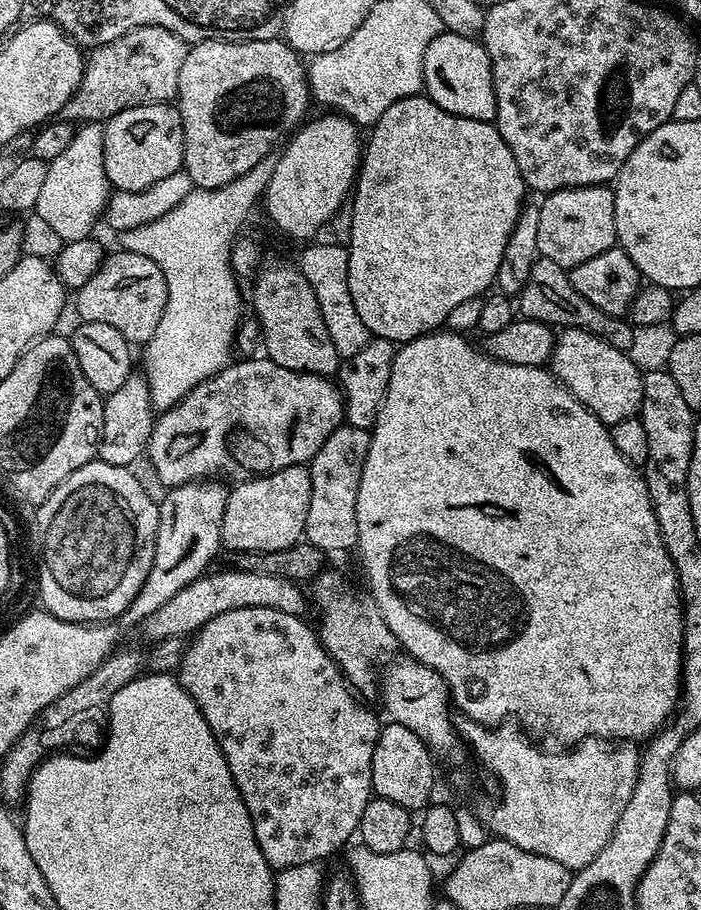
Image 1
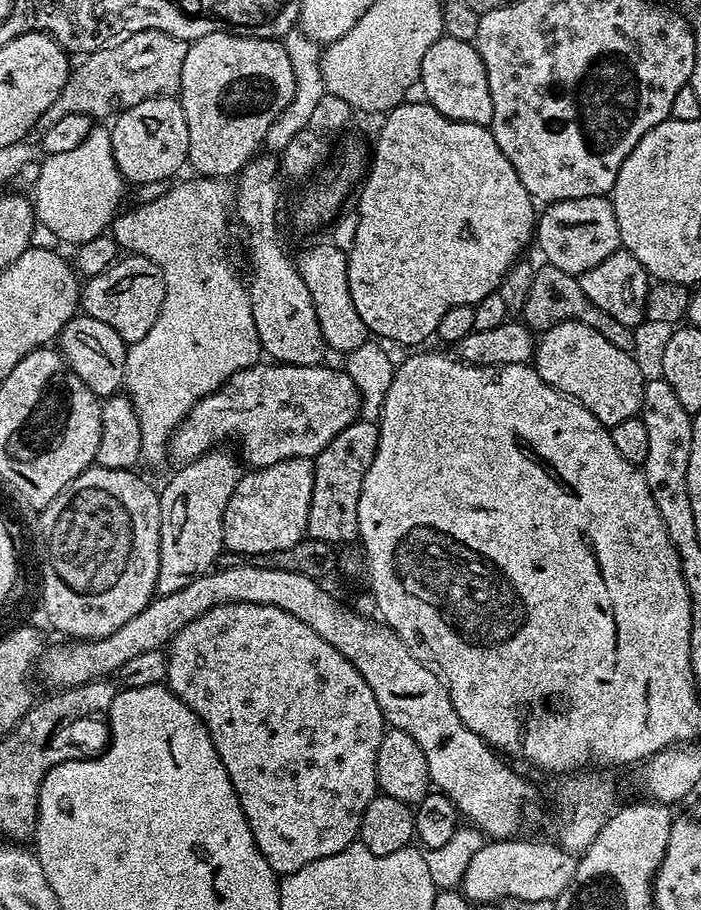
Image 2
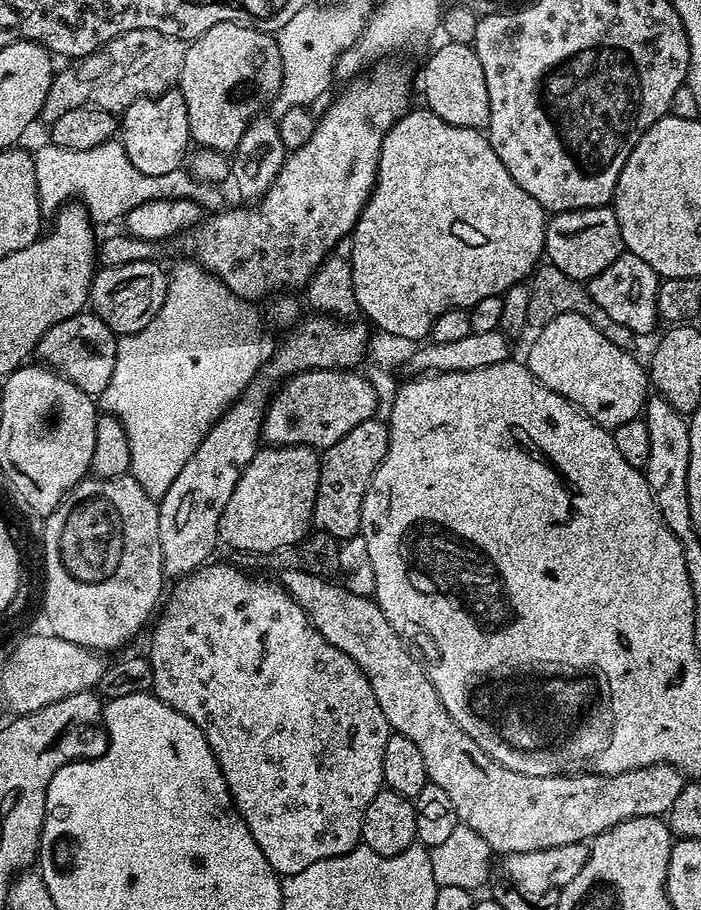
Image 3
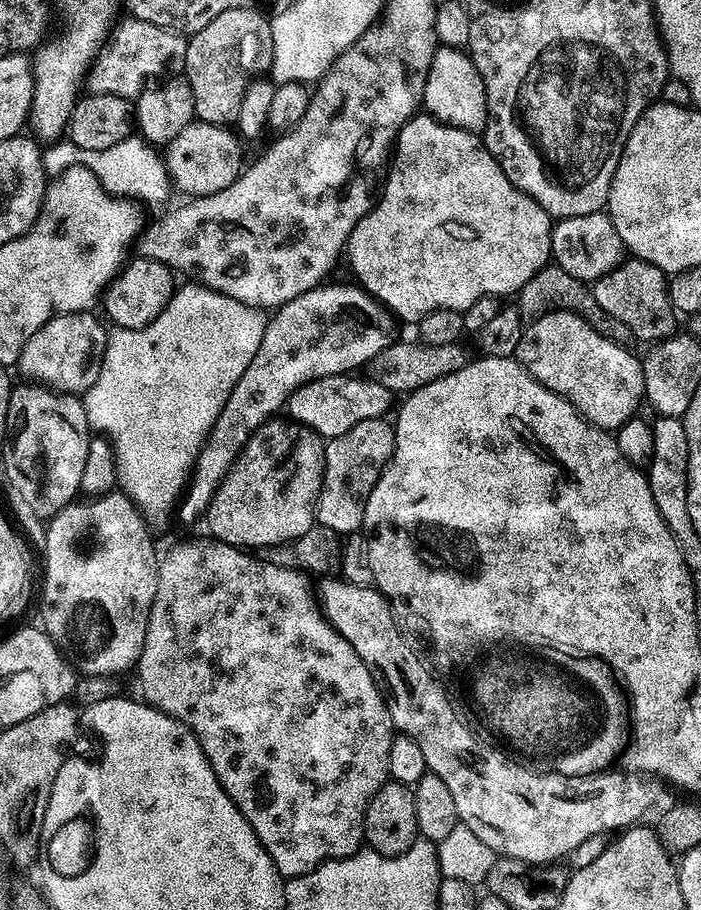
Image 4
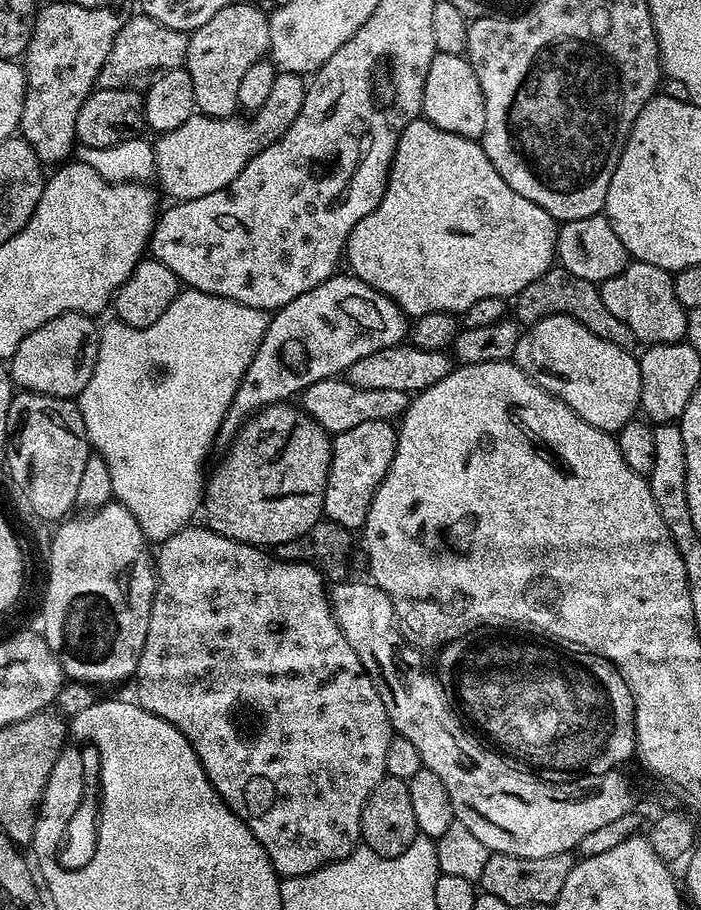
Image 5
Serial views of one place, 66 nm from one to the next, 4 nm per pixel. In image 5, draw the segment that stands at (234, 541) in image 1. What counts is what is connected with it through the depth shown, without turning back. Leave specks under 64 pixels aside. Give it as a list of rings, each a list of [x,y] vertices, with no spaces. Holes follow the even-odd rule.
[[[281,402],[279,404],[268,404],[260,409],[255,416],[244,421],[239,432],[231,437],[228,453],[220,460],[220,465],[216,469],[211,469],[207,477],[202,493],[202,516],[205,516],[207,527],[212,528],[218,534],[222,534],[231,540],[237,540],[243,544],[254,544],[257,546],[275,546],[285,544],[310,530],[324,516],[324,491],[328,481],[328,471],[332,461],[332,436],[319,424],[313,416],[308,415],[303,407],[297,406],[292,402]]]

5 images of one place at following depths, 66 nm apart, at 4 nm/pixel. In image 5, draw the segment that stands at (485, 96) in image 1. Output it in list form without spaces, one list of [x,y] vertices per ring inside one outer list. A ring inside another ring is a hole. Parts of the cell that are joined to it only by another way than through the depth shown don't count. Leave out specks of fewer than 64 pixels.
[[[437,52],[430,62],[424,87],[423,119],[450,134],[479,141],[486,130],[486,102],[478,74],[474,74],[467,55],[458,52]]]

